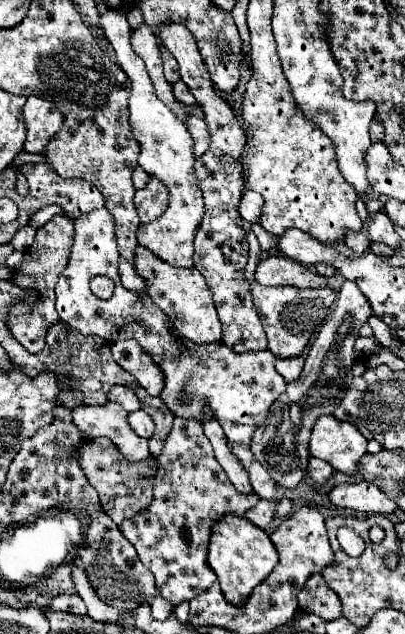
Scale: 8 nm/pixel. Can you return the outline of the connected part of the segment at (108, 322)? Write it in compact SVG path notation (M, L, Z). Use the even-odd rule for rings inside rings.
M107 209L91 211L81 215L75 223L75 237L69 253L67 267L59 275L55 285L57 295L57 313L61 321L71 325L73 329L81 331L83 335L99 335L109 343L117 339L139 339L143 351L151 353L151 357L163 367L167 375L167 383L163 387L161 399L165 405L179 417L195 417L201 419L203 399L207 399L209 407L215 411L215 419L219 419L231 451L243 461L253 491L259 493L263 499L275 497L275 481L269 477L267 469L251 455L249 439L257 425L263 425L269 407L273 401L285 391L285 379L275 371L275 355L271 351L259 353L235 353L223 343L205 343L197 345L189 339L183 339L173 331L165 313L161 313L151 299L135 297L133 291L127 291L118 273L119 252L115 239L115 222ZM97 275L109 275L115 283L115 293L109 301L97 299L91 289L89 281Z

